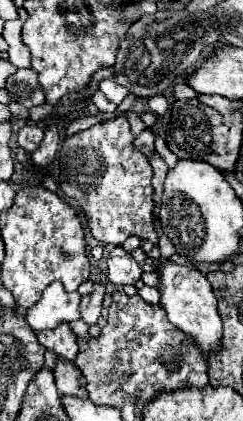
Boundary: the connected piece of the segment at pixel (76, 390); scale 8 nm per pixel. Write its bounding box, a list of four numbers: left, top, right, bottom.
[55,358,89,398]

